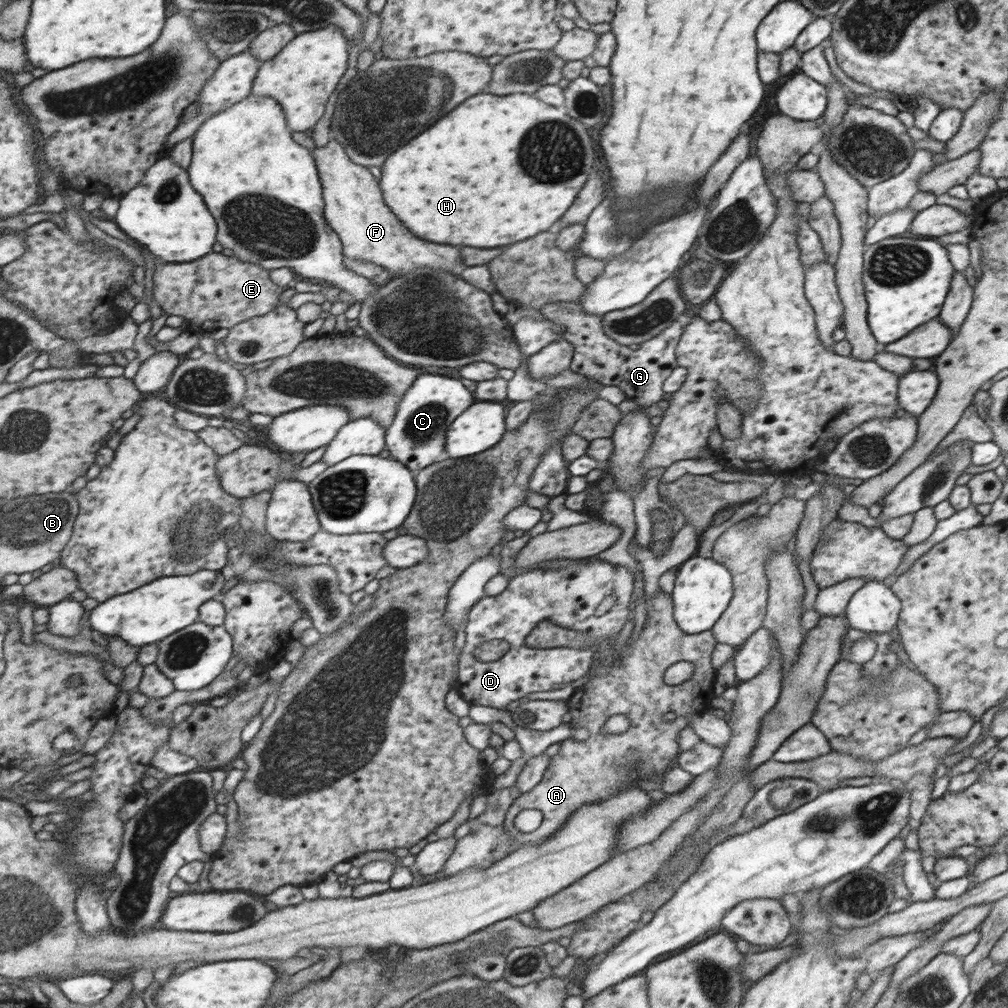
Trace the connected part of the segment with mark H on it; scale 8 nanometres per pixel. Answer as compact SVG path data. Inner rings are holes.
M481 94L465 100L461 108L453 108L429 132L417 134L417 140L409 140L409 144L397 148L381 166L379 180L381 192L385 192L385 204L393 208L397 220L413 236L435 244L497 248L531 238L559 220L591 174L591 164L591 140L581 122L569 117L563 106L544 104L533 94Z

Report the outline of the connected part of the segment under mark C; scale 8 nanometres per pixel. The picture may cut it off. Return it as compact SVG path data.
M417 376L417 384L405 391L405 400L397 403L397 420L388 426L385 448L390 458L400 461L405 468L420 471L441 460L445 450L446 431L457 415L463 414L473 404L473 396L463 388L458 377Z

